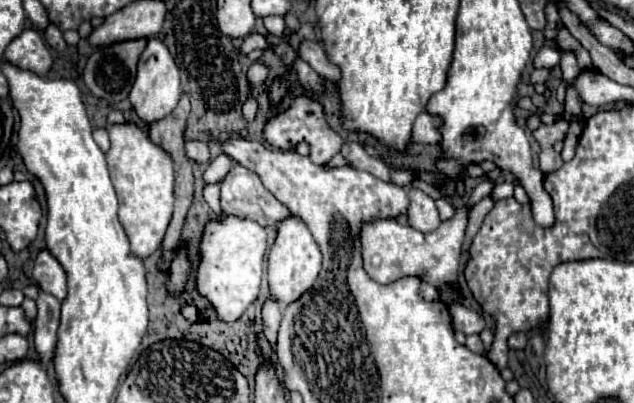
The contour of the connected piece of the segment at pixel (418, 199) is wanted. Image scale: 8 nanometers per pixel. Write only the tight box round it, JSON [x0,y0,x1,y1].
[406,188,440,230]

